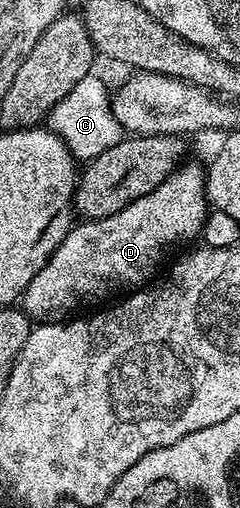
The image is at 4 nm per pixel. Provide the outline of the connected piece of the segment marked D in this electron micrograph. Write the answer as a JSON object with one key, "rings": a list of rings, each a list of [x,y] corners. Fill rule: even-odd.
{"rings":[[[190,161],[176,167],[175,172],[165,182],[153,189],[145,197],[125,205],[121,213],[113,213],[113,217],[92,219],[72,226],[71,232],[61,241],[61,245],[49,257],[49,261],[29,281],[21,296],[22,310],[39,323],[61,323],[74,316],[82,303],[95,303],[98,299],[107,299],[110,295],[131,293],[142,288],[143,283],[163,263],[170,247],[178,243],[187,243],[190,239],[198,240],[203,230],[203,222],[207,219],[209,200],[205,194],[205,171]]]}

